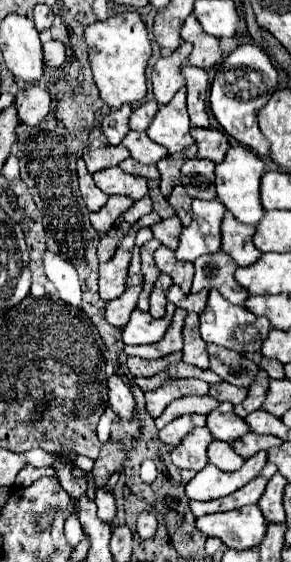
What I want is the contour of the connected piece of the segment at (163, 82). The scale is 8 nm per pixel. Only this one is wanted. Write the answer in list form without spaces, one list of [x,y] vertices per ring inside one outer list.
[[[183,42],[175,52],[157,60],[153,68],[153,94],[159,104],[167,104],[179,88],[185,86],[185,78],[181,74],[183,64],[191,54],[191,44]]]

